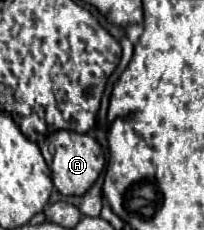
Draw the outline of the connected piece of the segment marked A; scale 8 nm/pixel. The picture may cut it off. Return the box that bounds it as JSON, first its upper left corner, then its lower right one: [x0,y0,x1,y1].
[41,130,105,196]

